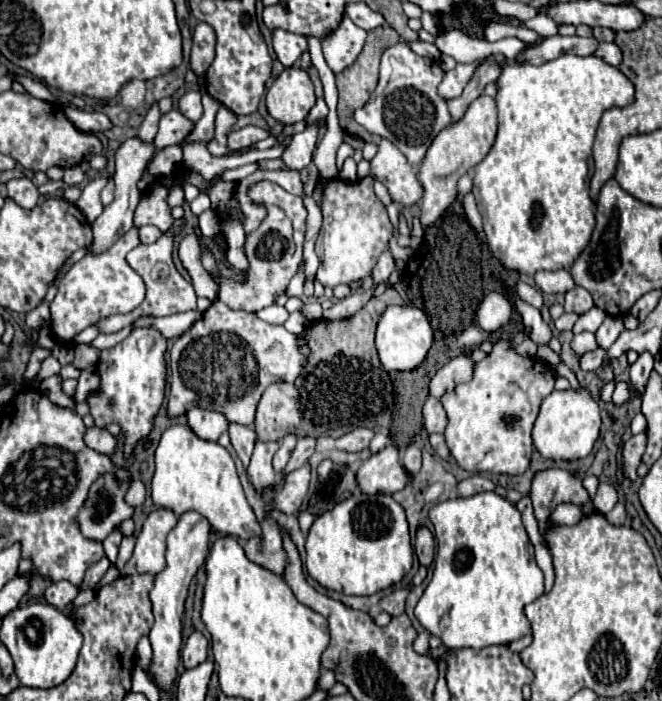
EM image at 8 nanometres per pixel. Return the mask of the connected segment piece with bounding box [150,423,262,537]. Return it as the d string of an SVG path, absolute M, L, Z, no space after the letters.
M176 423L162 433L156 447L156 471L150 485L150 495L158 507L170 509L174 515L182 515L190 509L198 511L212 523L212 529L222 535L262 535L262 527L244 497L230 453L216 441L200 439L188 425Z

